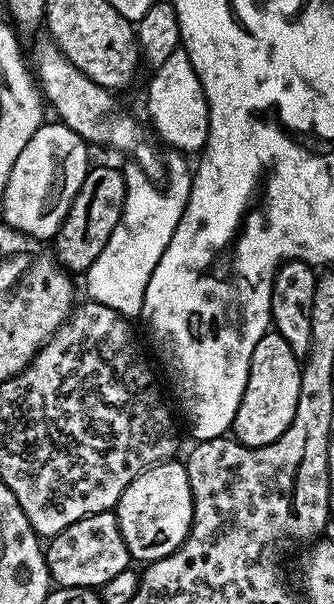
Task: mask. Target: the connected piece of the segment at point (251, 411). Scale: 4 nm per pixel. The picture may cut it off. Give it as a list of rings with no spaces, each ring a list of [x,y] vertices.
[[[274,330],[264,331],[261,342],[253,350],[251,373],[245,386],[245,394],[241,398],[241,406],[237,406],[237,414],[233,425],[234,439],[250,448],[269,446],[269,442],[277,442],[285,430],[293,422],[297,414],[297,402],[301,394],[301,360],[295,351],[285,342],[285,338]]]

